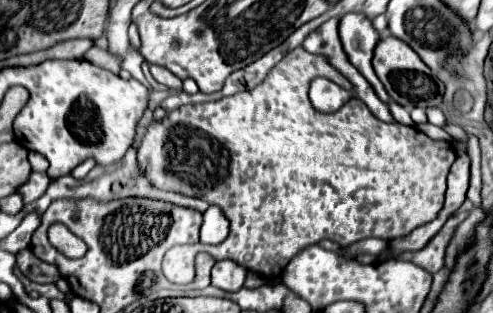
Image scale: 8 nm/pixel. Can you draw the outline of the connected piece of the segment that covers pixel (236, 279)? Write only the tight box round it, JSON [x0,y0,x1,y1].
[212,261,247,291]

